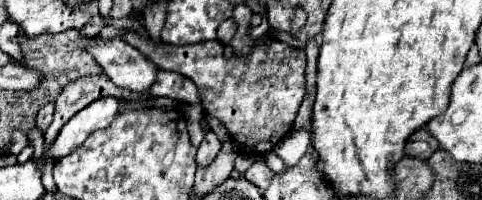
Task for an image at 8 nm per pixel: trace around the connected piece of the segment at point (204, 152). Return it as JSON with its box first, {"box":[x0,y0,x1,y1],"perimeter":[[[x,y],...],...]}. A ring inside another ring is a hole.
{"box":[197,131,221,165],"perimeter":[[[207,131],[205,139],[201,141],[201,145],[197,149],[197,163],[199,165],[209,165],[209,161],[217,157],[219,149],[221,149],[221,141],[215,137],[213,131]]]}

